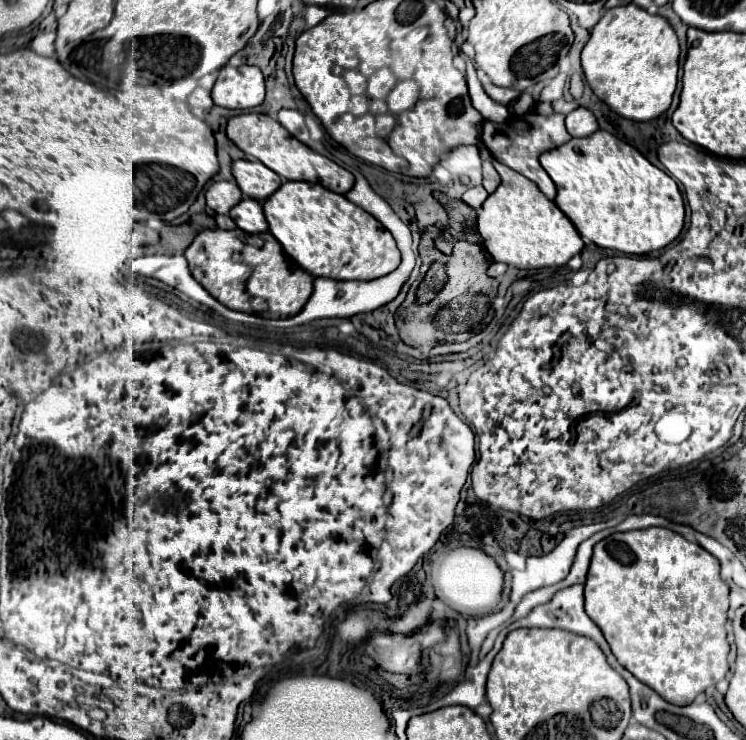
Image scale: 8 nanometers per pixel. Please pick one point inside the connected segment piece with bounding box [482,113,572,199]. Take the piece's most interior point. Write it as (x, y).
(518, 144)

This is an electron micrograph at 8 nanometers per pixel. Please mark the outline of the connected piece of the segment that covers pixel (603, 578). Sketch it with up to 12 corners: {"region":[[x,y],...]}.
{"region":[[670,529],[596,543],[588,617],[670,703],[730,669],[728,585]]}

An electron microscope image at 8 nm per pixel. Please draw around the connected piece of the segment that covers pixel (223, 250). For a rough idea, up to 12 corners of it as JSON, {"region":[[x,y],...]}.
{"region":[[206,229],[184,255],[234,311],[296,315],[312,275],[268,231]]}

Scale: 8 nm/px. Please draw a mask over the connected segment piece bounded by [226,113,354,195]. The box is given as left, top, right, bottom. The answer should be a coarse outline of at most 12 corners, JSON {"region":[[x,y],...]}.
{"region":[[258,113],[228,137],[288,181],[348,193],[354,177]]}

